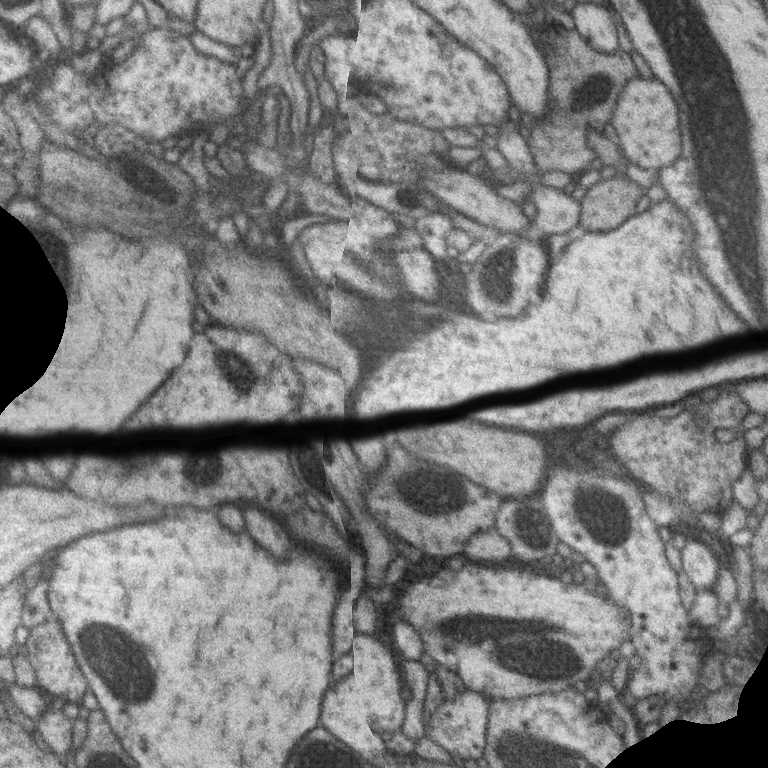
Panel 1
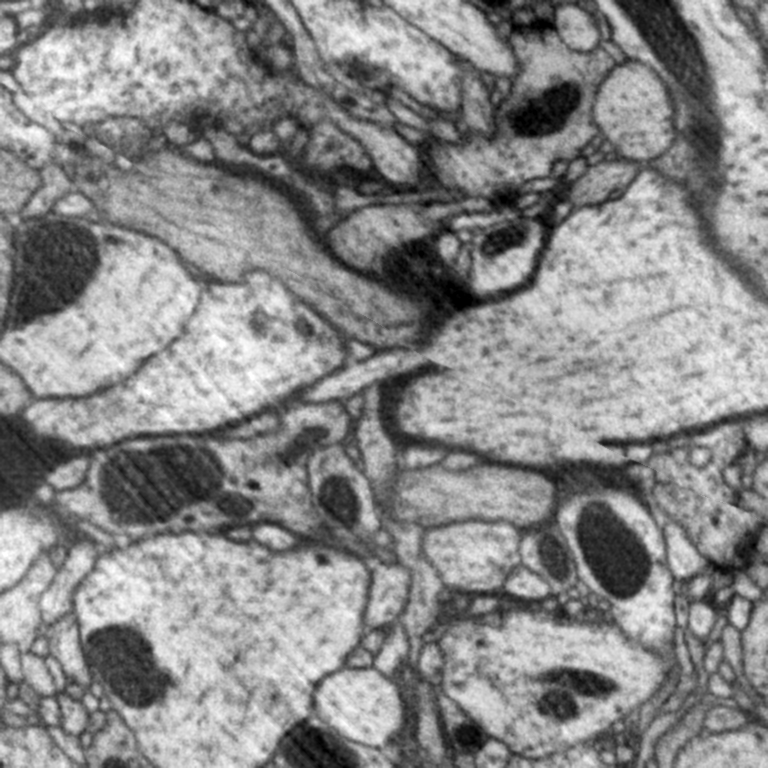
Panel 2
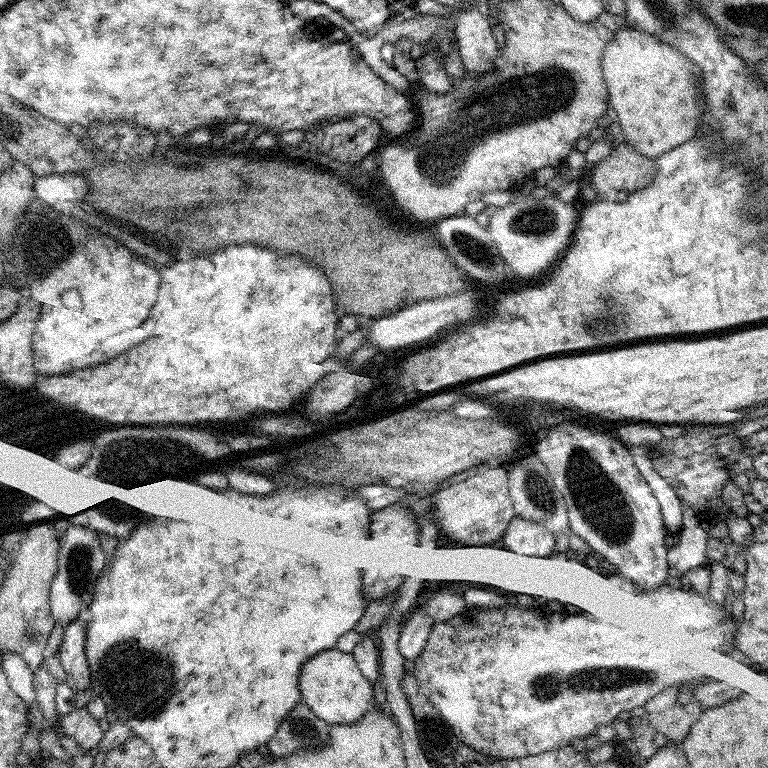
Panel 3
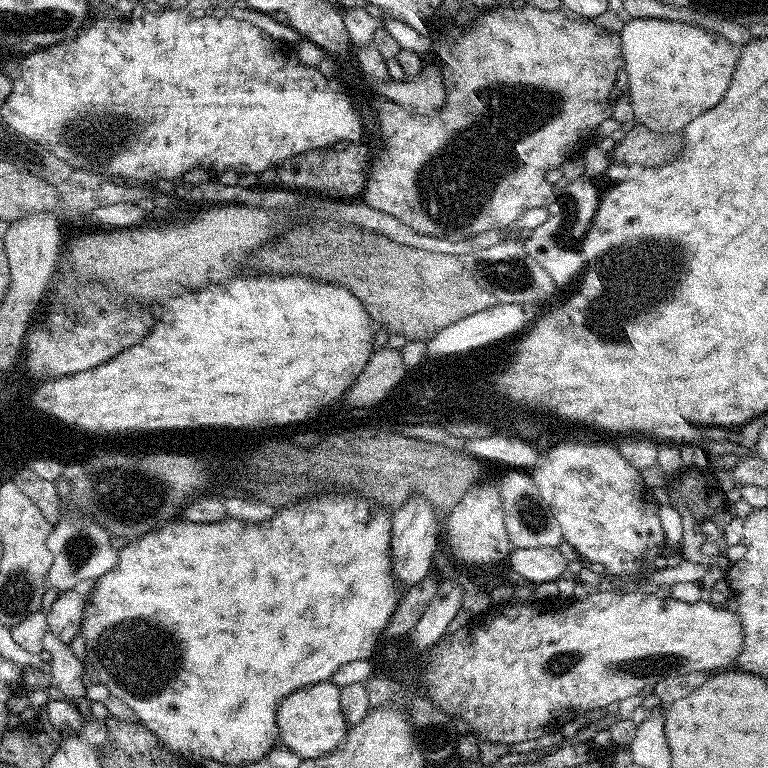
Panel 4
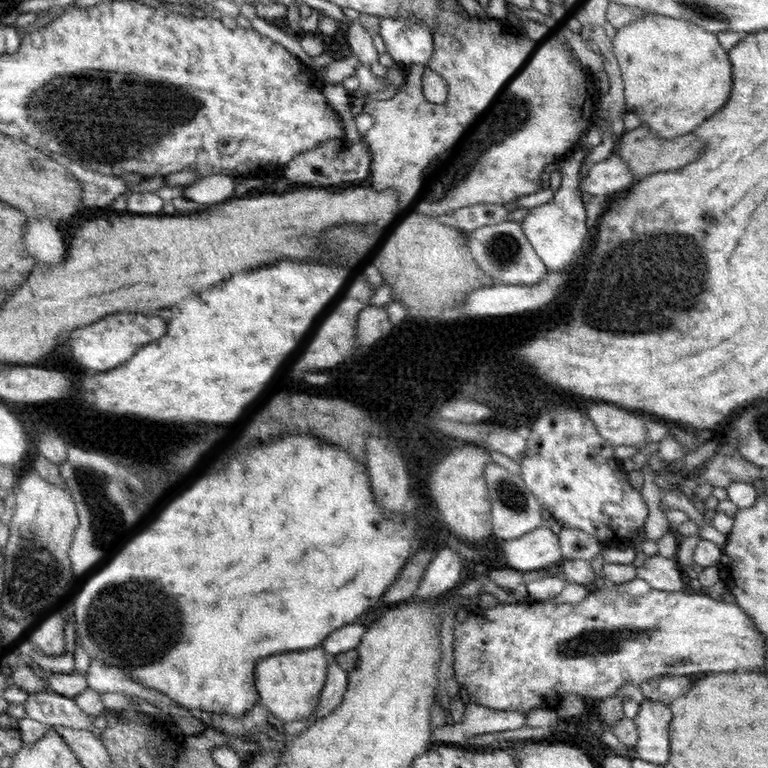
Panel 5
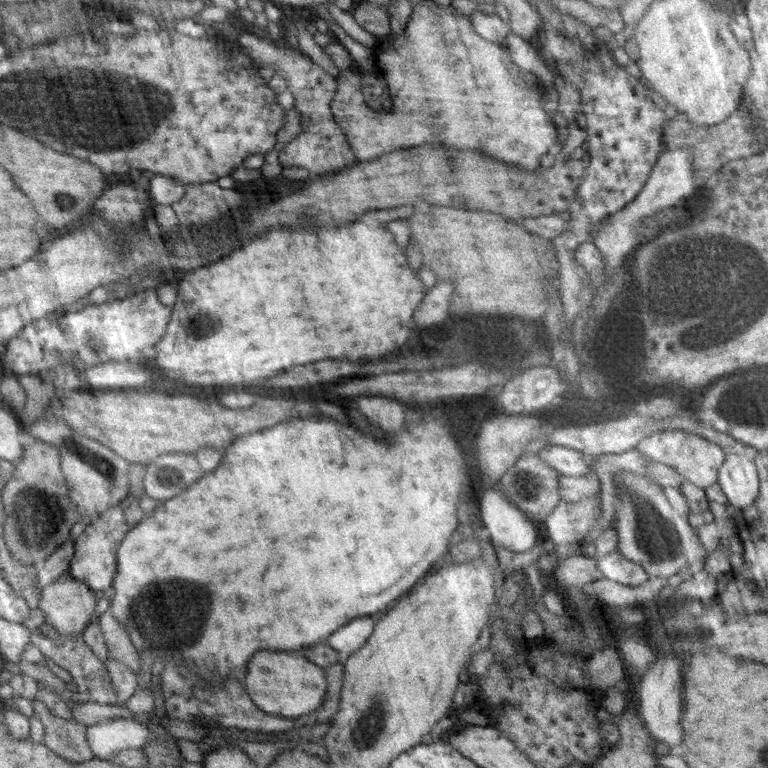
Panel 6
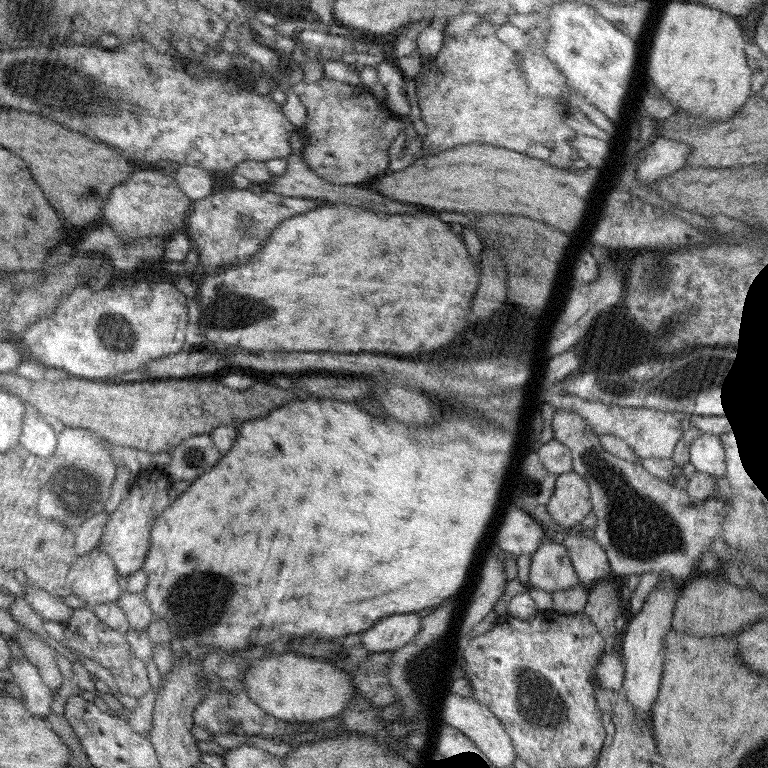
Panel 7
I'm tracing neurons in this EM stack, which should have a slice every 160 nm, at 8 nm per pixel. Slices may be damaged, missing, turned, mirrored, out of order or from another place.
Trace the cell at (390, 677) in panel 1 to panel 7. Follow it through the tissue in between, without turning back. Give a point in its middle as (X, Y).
(304, 692)

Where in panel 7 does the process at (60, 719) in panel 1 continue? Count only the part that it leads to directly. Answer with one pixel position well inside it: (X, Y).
(93, 576)

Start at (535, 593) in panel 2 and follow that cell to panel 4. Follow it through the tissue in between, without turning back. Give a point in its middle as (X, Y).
(545, 565)

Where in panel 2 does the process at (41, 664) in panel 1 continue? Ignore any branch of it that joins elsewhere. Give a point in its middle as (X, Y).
(62, 637)

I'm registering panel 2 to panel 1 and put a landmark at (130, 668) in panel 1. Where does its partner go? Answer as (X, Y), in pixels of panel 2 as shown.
(142, 670)

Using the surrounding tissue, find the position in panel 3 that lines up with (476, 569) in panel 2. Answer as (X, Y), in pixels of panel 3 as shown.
(467, 529)

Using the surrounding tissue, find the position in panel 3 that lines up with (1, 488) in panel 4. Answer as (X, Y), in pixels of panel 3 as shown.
(21, 498)

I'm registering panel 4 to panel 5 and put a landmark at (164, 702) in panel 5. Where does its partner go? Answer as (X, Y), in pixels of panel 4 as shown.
(178, 724)

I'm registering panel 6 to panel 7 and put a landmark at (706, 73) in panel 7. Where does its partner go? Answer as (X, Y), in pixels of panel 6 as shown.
(705, 56)

